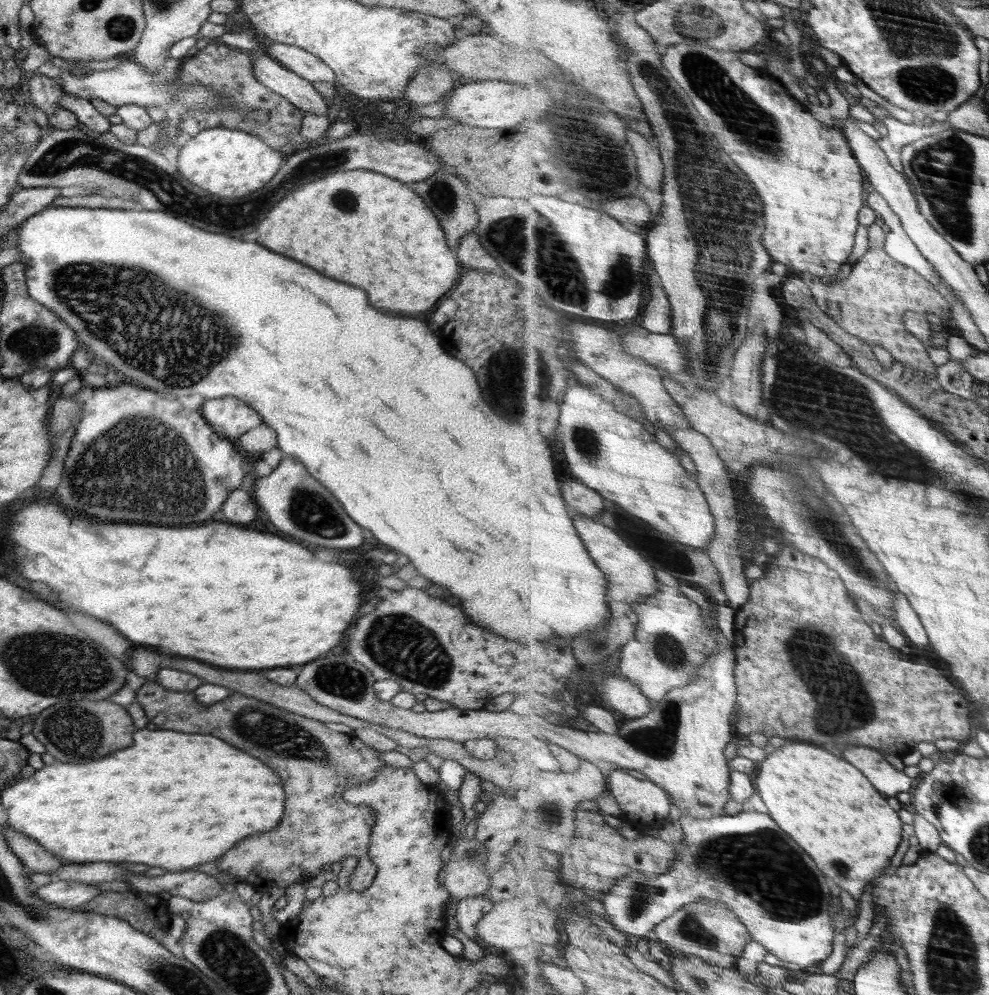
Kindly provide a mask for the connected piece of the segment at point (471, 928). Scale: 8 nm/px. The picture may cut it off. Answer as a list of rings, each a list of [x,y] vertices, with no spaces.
[[[488,893],[476,898],[460,899],[455,914],[460,932],[464,932],[470,939],[476,940],[477,922],[480,922],[480,919],[490,912],[493,905]]]

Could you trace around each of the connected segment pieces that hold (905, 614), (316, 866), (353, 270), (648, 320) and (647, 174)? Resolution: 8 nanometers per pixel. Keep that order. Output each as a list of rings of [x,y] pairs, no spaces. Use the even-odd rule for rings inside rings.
[[[895,590],[895,605],[894,611],[896,611],[897,620],[899,620],[898,625],[907,638],[916,646],[928,646],[931,643],[929,632],[924,626],[920,614],[910,604],[910,600],[904,592]]]
[[[156,680],[146,681],[140,689],[136,692],[135,701],[138,702],[145,710],[145,714],[150,720],[154,722],[158,728],[170,728],[172,732],[208,732],[208,734],[214,734],[218,736],[220,740],[248,752],[250,756],[256,756],[260,760],[264,760],[264,764],[268,764],[272,770],[276,770],[278,774],[284,774],[282,778],[282,786],[284,786],[285,802],[284,802],[284,815],[282,815],[282,821],[274,830],[268,831],[266,833],[260,833],[258,836],[250,836],[246,840],[240,840],[240,844],[236,844],[234,848],[230,848],[228,852],[224,853],[220,858],[215,860],[216,867],[223,872],[224,874],[230,877],[236,877],[239,881],[248,880],[248,876],[258,876],[260,882],[264,882],[267,888],[278,888],[285,889],[287,886],[292,886],[292,884],[304,883],[306,880],[310,880],[318,871],[322,871],[325,865],[332,865],[334,862],[343,862],[348,857],[355,858],[356,863],[354,868],[354,873],[350,877],[349,887],[352,890],[361,891],[365,888],[368,888],[373,883],[375,876],[377,875],[376,866],[369,859],[369,846],[370,846],[370,833],[372,833],[372,827],[374,826],[374,812],[372,809],[366,808],[366,806],[358,806],[358,804],[348,804],[347,800],[344,800],[343,792],[349,787],[354,786],[355,784],[362,784],[371,778],[374,778],[377,775],[377,770],[385,764],[381,759],[379,751],[371,746],[368,746],[364,741],[361,741],[359,738],[354,737],[352,734],[340,733],[330,728],[327,728],[325,723],[320,722],[319,720],[309,719],[305,716],[297,715],[296,713],[288,712],[283,708],[278,708],[268,704],[264,701],[253,699],[251,696],[242,696],[242,694],[230,694],[226,699],[220,700],[220,702],[214,704],[200,704],[195,701],[195,694],[193,691],[184,691],[178,692],[174,690],[168,690],[163,686],[160,686]]]
[[[352,169],[334,172],[282,198],[256,229],[258,244],[272,252],[282,252],[316,272],[366,290],[374,308],[396,312],[424,312],[448,292],[463,271],[444,238],[442,226],[422,198],[405,183],[372,170]]]
[[[659,274],[652,275],[652,296],[650,297],[648,308],[645,309],[644,327],[652,333],[671,334],[674,330],[675,314],[673,304],[666,288],[656,284],[660,282]]]
[[[637,130],[630,132],[632,146],[639,156],[639,173],[643,184],[662,194],[667,170],[663,161],[663,152],[657,142],[652,142]]]

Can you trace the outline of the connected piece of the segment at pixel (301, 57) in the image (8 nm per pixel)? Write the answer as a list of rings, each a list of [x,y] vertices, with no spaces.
[[[274,42],[270,46],[266,46],[265,53],[278,64],[284,65],[284,68],[304,77],[304,80],[310,82],[326,81],[335,85],[333,70],[317,56],[303,48]]]

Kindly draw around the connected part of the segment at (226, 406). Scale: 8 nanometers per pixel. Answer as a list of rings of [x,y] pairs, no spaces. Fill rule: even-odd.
[[[234,396],[206,399],[202,404],[202,416],[221,436],[229,439],[238,438],[263,423],[256,410]]]

